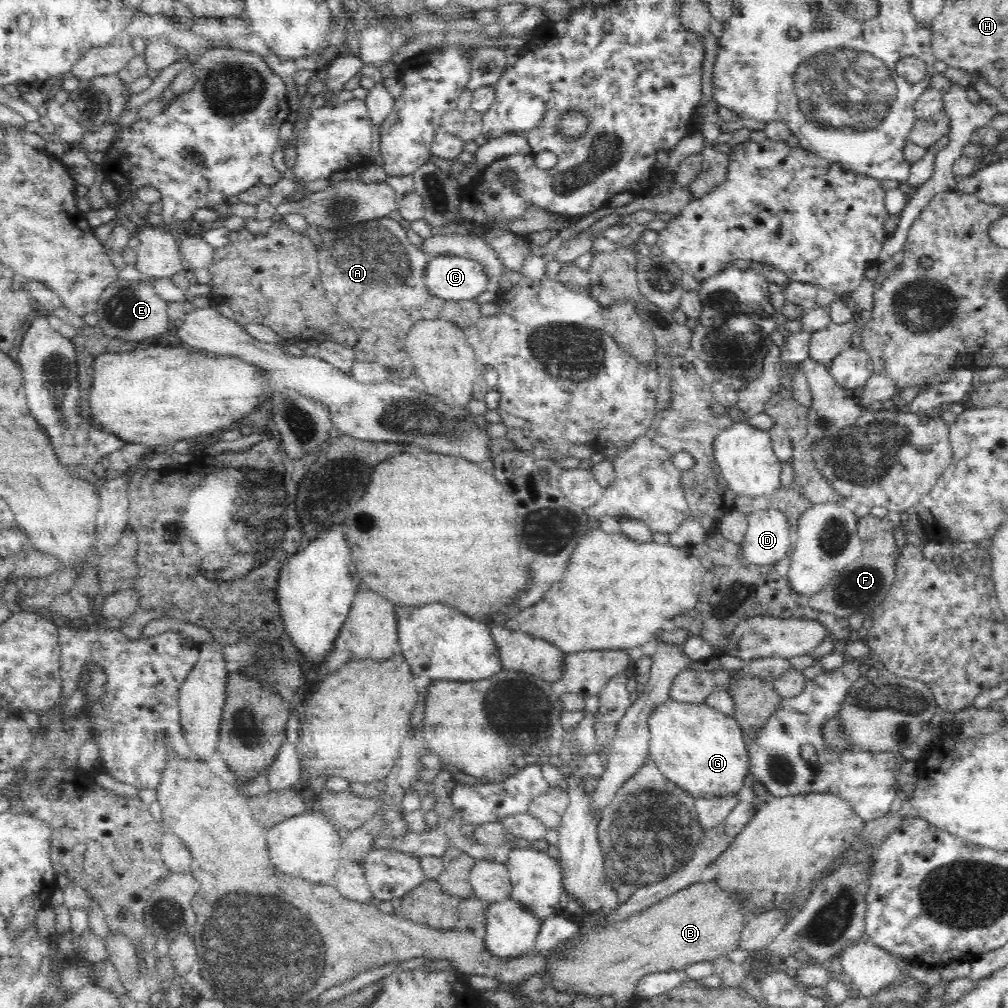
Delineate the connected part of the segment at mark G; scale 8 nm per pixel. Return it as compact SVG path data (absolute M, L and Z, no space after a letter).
M671 699L652 712L649 726L649 758L672 783L697 798L738 793L749 771L743 733L732 715L703 704L676 703Z

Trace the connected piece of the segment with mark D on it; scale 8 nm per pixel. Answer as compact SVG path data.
M770 508L755 509L747 517L748 530L740 544L742 556L756 566L785 558L790 549L788 534L794 526L790 518Z

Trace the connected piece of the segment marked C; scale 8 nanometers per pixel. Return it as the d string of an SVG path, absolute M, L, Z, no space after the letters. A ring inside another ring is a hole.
M439 254L425 270L428 290L446 301L475 299L486 292L488 275L484 265L464 256Z

